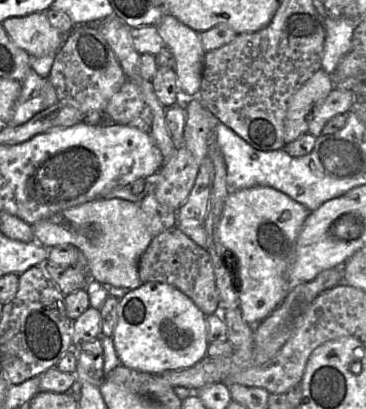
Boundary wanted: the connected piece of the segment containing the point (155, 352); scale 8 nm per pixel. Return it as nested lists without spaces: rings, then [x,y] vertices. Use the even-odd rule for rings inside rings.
[[[146,282],[130,290],[118,304],[118,321],[113,343],[121,363],[131,369],[150,374],[190,368],[207,355],[206,315],[178,288],[167,283]]]

